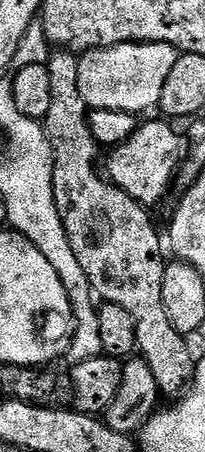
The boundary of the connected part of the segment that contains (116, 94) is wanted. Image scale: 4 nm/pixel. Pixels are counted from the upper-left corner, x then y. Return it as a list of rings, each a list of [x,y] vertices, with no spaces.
[[[118,44],[112,48],[95,48],[79,56],[79,73],[77,78],[81,85],[81,98],[85,98],[91,110],[121,110],[142,114],[154,109],[161,98],[165,78],[173,70],[173,62],[181,55],[179,49],[168,44]]]

